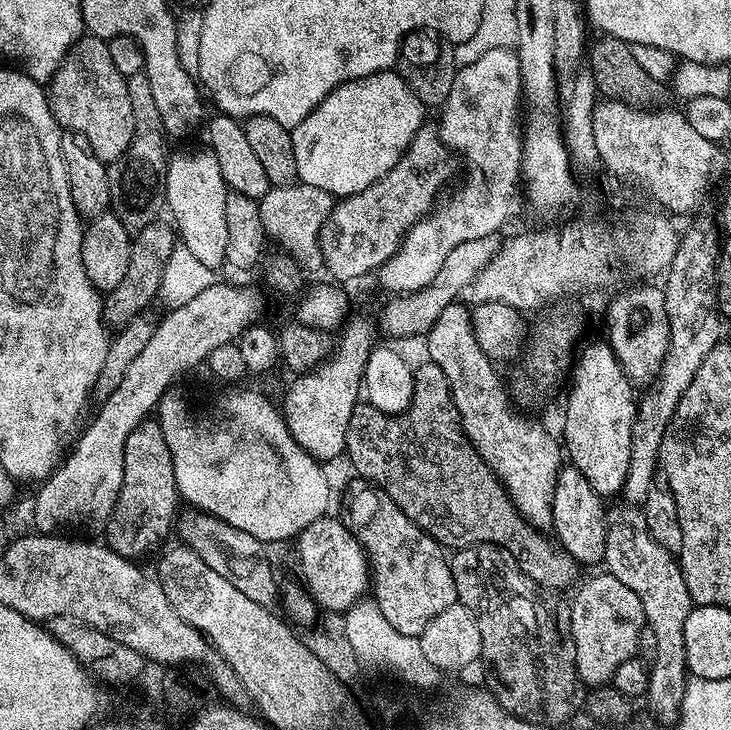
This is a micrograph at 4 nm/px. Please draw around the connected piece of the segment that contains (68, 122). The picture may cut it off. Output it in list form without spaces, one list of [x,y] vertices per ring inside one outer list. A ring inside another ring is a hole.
[[[93,36],[78,40],[49,81],[47,93],[52,117],[65,131],[85,137],[88,124],[116,124],[116,116],[128,116],[120,124],[134,124],[133,106],[128,105],[128,112],[120,112],[124,100],[130,100],[128,81],[115,69],[105,40]]]

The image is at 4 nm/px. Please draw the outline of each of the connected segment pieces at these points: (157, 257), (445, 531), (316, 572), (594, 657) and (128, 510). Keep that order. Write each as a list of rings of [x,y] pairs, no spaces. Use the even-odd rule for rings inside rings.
[[[161,218],[150,222],[141,232],[132,237],[130,250],[130,266],[126,266],[126,275],[122,282],[114,286],[112,292],[103,297],[104,322],[109,329],[119,330],[125,328],[135,316],[141,315],[160,295],[162,270],[166,270],[166,262],[170,262],[170,254],[178,246],[178,233],[167,219]]]
[[[424,362],[421,368],[415,369],[414,394],[405,412],[391,416],[367,402],[357,404],[350,418],[350,426],[346,426],[346,460],[356,467],[357,474],[364,479],[361,481],[378,486],[421,530],[429,532],[445,549],[496,544],[499,548],[505,548],[516,559],[516,565],[543,588],[571,589],[577,583],[576,560],[551,535],[530,526],[530,522],[518,514],[500,479],[492,473],[490,466],[486,466],[466,438],[460,425],[460,415],[452,401],[452,391],[446,382],[446,374],[442,374],[436,364]]]
[[[329,514],[318,518],[295,537],[296,564],[300,567],[303,587],[321,609],[343,614],[369,591],[370,569],[364,548],[352,536],[343,519]]]
[[[610,574],[603,575],[590,577],[584,585],[581,583],[575,589],[576,597],[570,600],[576,672],[584,686],[607,685],[614,670],[637,655],[640,635],[646,626],[638,594],[634,594],[630,586],[618,582],[618,578]]]
[[[155,419],[143,420],[137,428],[130,430],[130,438],[126,438],[122,490],[106,521],[106,543],[120,556],[140,558],[136,556],[154,551],[171,532],[173,535],[181,508],[182,497],[174,478],[170,446],[166,446],[166,438],[162,438],[162,430]]]

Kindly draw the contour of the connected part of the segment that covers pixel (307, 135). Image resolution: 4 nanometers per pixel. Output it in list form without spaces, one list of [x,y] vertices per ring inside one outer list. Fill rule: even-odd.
[[[399,71],[375,72],[366,78],[358,78],[338,86],[315,110],[310,114],[306,114],[306,118],[302,118],[302,122],[298,127],[291,129],[292,141],[294,142],[294,162],[298,166],[299,183],[306,186],[318,186],[318,190],[326,190],[334,198],[353,196],[362,190],[366,190],[366,186],[374,186],[374,182],[378,182],[378,178],[382,178],[382,174],[389,172],[394,166],[394,162],[398,162],[398,158],[402,158],[404,151],[412,145],[414,134],[425,123],[424,115],[426,115],[424,103],[416,97],[414,90],[408,85],[407,80]]]

